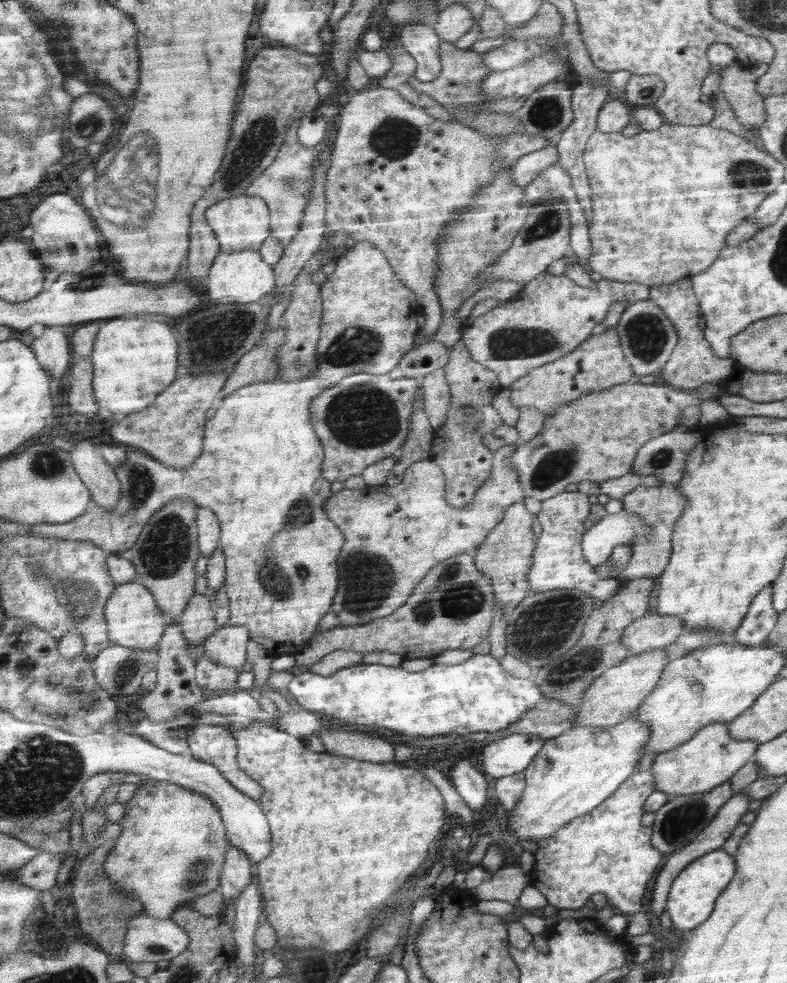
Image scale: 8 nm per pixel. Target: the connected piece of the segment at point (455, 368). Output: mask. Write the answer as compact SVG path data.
M461 338L450 350L450 359L443 367L445 377L450 389L450 408L447 413L445 423L433 430L432 448L430 459L436 462L443 471L446 478L446 499L452 508L464 508L468 503L472 503L476 491L487 482L491 476L492 466L494 466L494 456L488 447L482 443L484 435L494 431L503 425L503 420L499 416L498 410L494 407L494 398L506 387L500 384L498 373L492 372L488 367L484 367L479 361L476 361L464 344Z

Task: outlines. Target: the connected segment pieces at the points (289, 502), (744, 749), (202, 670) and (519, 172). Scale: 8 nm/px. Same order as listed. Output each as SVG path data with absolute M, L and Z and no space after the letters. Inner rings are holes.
M370 241L355 242L344 255L336 258L336 264L337 268L322 285L324 322L316 348L318 370L314 374L300 382L284 382L277 375L268 382L244 386L220 401L218 413L206 424L204 453L186 469L168 466L146 450L130 450L128 462L117 469L123 492L122 500L114 510L106 510L94 501L80 518L62 525L37 524L30 529L30 534L92 542L112 554L119 554L133 549L140 542L144 529L164 505L178 497L190 497L198 501L201 508L214 510L222 525L220 548L227 556L225 587L231 601L230 624L244 626L249 638L262 645L270 657L301 653L334 604L339 588L338 558L345 542L342 531L326 513L326 502L332 490L330 482L321 475L324 450L309 422L310 401L347 376L364 371L387 375L396 368L400 359L413 349L412 344L419 332L416 317L423 313L415 292L392 273L384 252Z
M711 722L678 748L659 754L651 766L655 790L666 791L671 797L708 791L732 778L742 765L750 762L759 751L760 742L734 739L728 723Z
M203 650L196 652L195 657L198 661L196 665L197 682L208 693L216 694L237 690L240 673L237 672L236 668L214 662Z
M553 142L552 145L549 145L540 151L535 151L521 157L511 168L510 177L512 184L524 188L535 180L540 172L543 172L552 164L558 162L559 152L558 149L556 149L555 144L556 142Z

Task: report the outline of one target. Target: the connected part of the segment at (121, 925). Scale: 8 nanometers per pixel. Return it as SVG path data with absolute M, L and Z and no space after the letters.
M120 838L106 841L92 854L88 855L78 869L74 881L76 914L83 938L109 954L125 952L125 947L128 946L130 922L132 922L132 918L136 918L145 912L142 902L130 899L125 893L121 892L120 888L116 888L116 884L108 878L106 859L108 859L108 855L114 849L118 839Z

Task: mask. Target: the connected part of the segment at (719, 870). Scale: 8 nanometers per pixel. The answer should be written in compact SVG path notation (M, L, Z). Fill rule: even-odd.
M716 849L699 859L690 863L683 871L680 871L678 878L672 883L670 895L667 898L667 906L672 924L679 932L688 932L699 927L711 916L716 898L730 884L730 880L736 874L736 862L734 856L724 849Z

